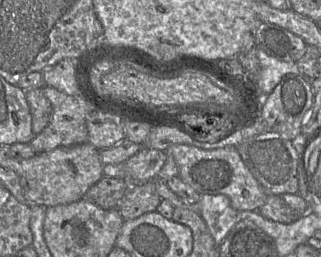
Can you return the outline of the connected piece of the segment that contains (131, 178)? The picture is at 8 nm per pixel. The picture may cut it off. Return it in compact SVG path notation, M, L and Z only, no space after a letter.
M142 147L124 162L125 178L130 183L152 181L166 162L165 151Z

